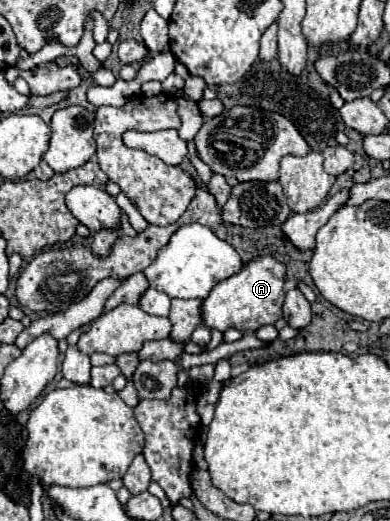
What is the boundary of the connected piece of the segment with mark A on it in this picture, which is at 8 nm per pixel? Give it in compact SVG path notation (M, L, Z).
M263 256L257 260L251 260L239 274L233 274L233 278L227 278L225 282L219 282L209 296L201 304L201 320L211 330L225 332L229 328L241 330L241 332L255 332L259 326L275 324L283 316L283 282L285 282L285 266L277 262L271 256Z

